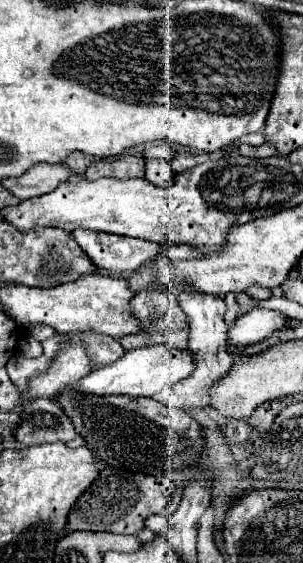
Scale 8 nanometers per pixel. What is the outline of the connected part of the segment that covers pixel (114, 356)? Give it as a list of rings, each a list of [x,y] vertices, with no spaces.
[[[74,332],[74,334],[66,334],[66,336],[78,336],[80,340],[86,342],[86,350],[94,360],[94,366],[108,366],[112,362],[116,362],[124,350],[120,346],[118,340],[106,336],[106,334],[96,334],[96,332]]]

